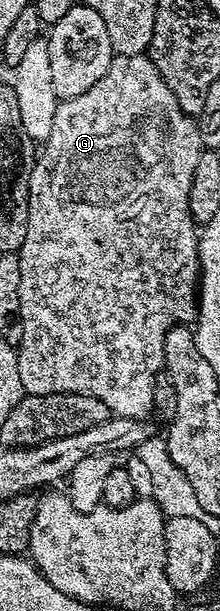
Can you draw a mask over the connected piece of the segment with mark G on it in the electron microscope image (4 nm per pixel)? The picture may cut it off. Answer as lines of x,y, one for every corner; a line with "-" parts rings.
146,55
115,56
108,71
84,95
59,100
52,135
41,146
28,191
28,235
18,250
20,259
20,315
22,343
17,346
18,370
23,394
31,397
53,393
92,395
104,403
115,417
147,416
154,408
152,387
156,375
164,369
164,335
174,325
190,323
198,315
198,291
202,267
198,258
199,226
194,224
188,207
188,191
192,189
192,175
204,152
198,122
176,103
176,95
164,83
160,71

